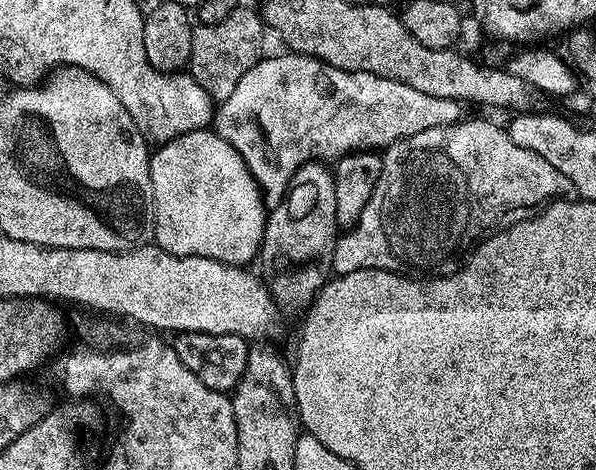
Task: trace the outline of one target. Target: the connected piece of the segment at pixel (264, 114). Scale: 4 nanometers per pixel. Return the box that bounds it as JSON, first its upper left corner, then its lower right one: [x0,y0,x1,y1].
[211,51,462,206]

